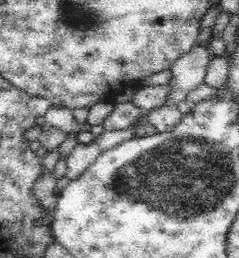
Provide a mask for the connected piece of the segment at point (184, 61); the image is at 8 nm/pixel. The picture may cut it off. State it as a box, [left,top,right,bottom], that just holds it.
[164,42,214,106]

